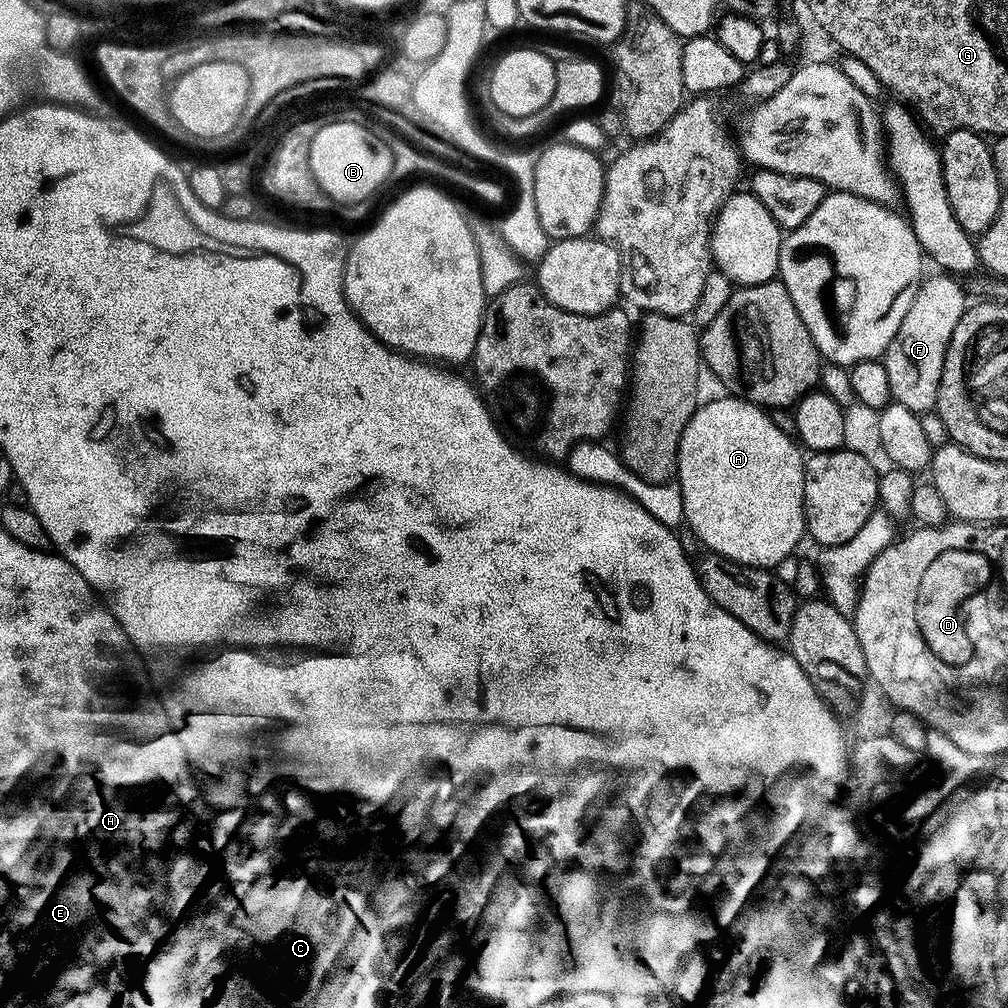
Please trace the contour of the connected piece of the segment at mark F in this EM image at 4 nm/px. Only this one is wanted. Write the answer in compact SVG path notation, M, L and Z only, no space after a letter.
M951 283L921 287L885 356L885 363L896 370L894 383L898 389L899 407L921 422L927 421L927 416L936 416L944 347L950 338L950 330L954 330L960 321L961 311L962 299Z

